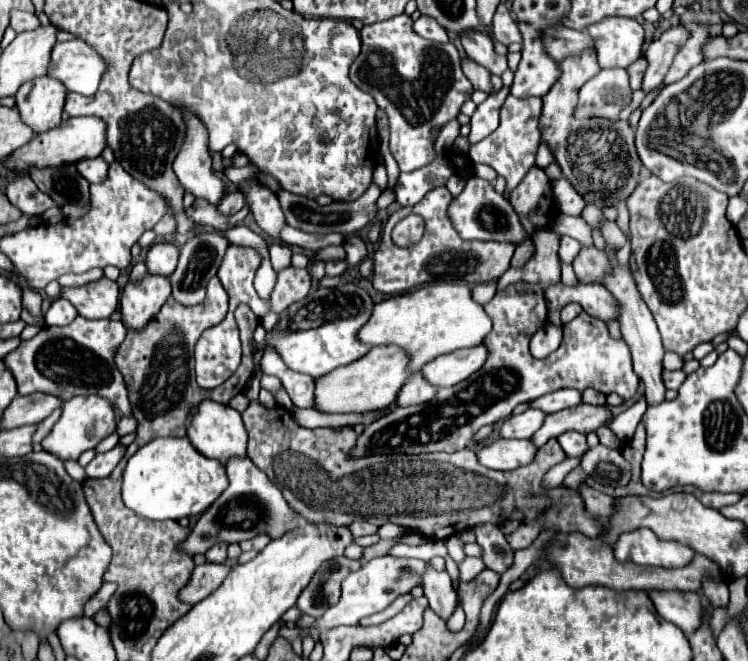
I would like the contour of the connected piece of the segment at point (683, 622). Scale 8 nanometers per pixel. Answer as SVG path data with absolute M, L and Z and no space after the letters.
M648 591L656 611L670 623L676 623L686 635L700 627L704 605L698 593L690 591Z

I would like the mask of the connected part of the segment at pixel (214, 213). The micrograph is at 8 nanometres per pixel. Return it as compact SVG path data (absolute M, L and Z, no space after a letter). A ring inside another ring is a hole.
M194 201L194 205L192 205L190 209L186 209L186 215L188 215L190 219L194 219L194 223L210 225L210 227L216 227L216 229L220 229L220 231L228 231L228 229L240 225L249 212L250 209L248 205L245 205L242 211L238 211L236 215L228 215L228 217L226 217L226 215L220 213L218 209L208 207L204 201Z

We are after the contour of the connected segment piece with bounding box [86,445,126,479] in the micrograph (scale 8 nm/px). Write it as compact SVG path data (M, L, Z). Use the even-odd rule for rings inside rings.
M116 445L114 449L96 455L96 457L86 465L86 475L88 475L88 477L96 477L96 479L108 477L108 475L112 473L112 469L118 465L118 461L122 459L124 451L126 451L126 447Z

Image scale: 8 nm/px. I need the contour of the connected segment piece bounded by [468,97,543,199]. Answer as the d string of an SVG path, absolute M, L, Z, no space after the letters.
M508 97L506 103L502 105L500 111L500 127L486 139L470 145L468 157L472 163L484 163L490 165L500 177L506 179L506 191L504 197L510 199L512 189L522 181L522 177L528 173L530 167L534 167L534 157L538 143L541 142L541 132L539 128L539 117L542 110L542 99L530 97L528 99L514 99Z

